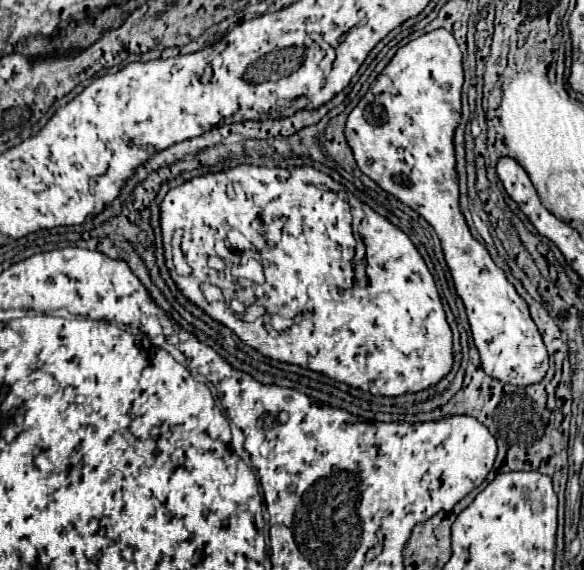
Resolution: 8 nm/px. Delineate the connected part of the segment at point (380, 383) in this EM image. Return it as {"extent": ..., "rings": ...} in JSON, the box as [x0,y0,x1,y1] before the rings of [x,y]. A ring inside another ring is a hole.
{"extent":[161,165,453,397],"rings":[[[239,165],[229,171],[209,173],[205,177],[191,179],[181,187],[171,189],[165,201],[161,203],[161,225],[165,225],[163,221],[169,221],[169,229],[183,231],[181,249],[183,249],[185,259],[191,265],[207,263],[207,257],[215,255],[215,241],[225,239],[229,229],[241,231],[243,235],[247,235],[249,241],[253,241],[253,247],[259,249],[261,263],[271,267],[269,273],[285,281],[283,283],[285,289],[281,289],[281,281],[279,281],[279,313],[289,315],[289,317],[297,313],[309,317],[309,311],[313,305],[313,315],[309,319],[305,317],[301,323],[295,323],[281,333],[275,331],[269,322],[261,325],[260,319],[253,323],[241,321],[241,315],[233,313],[225,305],[223,323],[231,327],[247,345],[255,347],[263,355],[277,359],[277,361],[295,363],[311,371],[325,373],[341,383],[359,387],[373,395],[395,397],[395,395],[405,395],[405,393],[427,389],[439,383],[451,371],[451,365],[453,365],[451,329],[445,319],[445,311],[441,307],[435,281],[425,261],[421,259],[419,251],[411,243],[411,239],[383,217],[383,233],[389,233],[389,237],[383,235],[383,251],[379,249],[377,253],[373,253],[369,285],[363,289],[353,287],[355,237],[351,229],[351,211],[349,211],[351,199],[355,199],[351,193],[347,193],[329,175],[313,167],[299,167],[293,171],[287,171],[287,169]],[[273,217],[285,217],[285,225],[283,225],[281,241],[275,247],[269,247],[263,241],[263,237],[257,235],[251,223],[257,219],[271,221]]]}

